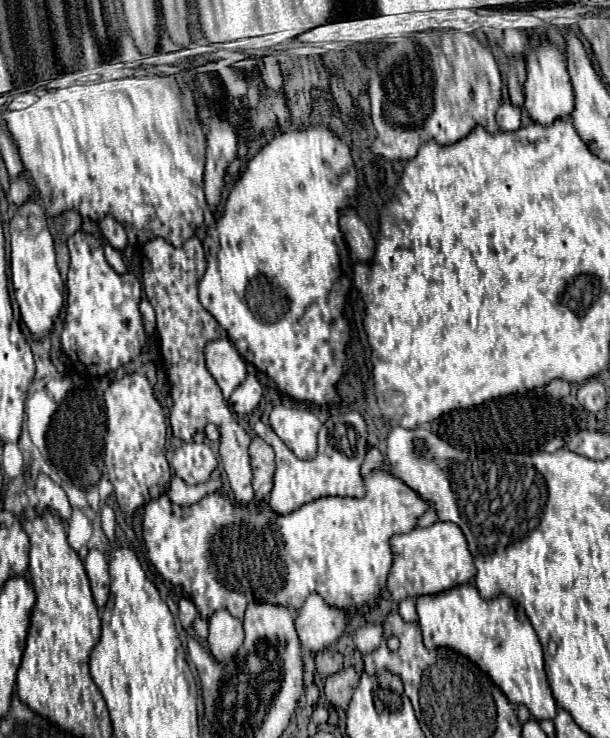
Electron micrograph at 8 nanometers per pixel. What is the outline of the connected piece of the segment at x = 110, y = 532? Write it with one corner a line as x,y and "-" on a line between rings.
110,506
102,508
102,528
104,534
108,536
108,540
114,544
114,528
116,528
116,518
114,518
114,510

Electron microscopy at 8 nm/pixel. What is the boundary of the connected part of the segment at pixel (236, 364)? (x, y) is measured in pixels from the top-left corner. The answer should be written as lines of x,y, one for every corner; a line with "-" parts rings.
228,338
210,340
204,348
206,356
206,368
218,382
224,398
228,400
234,388
244,380
246,376
246,362
234,348
234,344

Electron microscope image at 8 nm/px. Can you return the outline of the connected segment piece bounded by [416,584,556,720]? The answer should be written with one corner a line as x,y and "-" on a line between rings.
460,584
456,588
450,588
436,596
418,596
416,598
416,610
418,610
418,624
424,636
424,646
428,650
446,647
462,656
470,658
482,672
486,672
494,684
504,692
504,696
512,704
524,704
534,720
552,720
556,716
556,700
552,696
552,688
546,676
544,668
544,650
542,644
522,608
518,608
508,596
498,594
492,600
480,598
476,586
472,584

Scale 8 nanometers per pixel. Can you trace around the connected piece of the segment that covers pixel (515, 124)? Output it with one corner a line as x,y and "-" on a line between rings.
502,104
496,112
496,120
498,120
498,126
502,130
508,130
508,132
514,132
522,126
522,114
520,114
520,108
518,106
512,106
512,104

